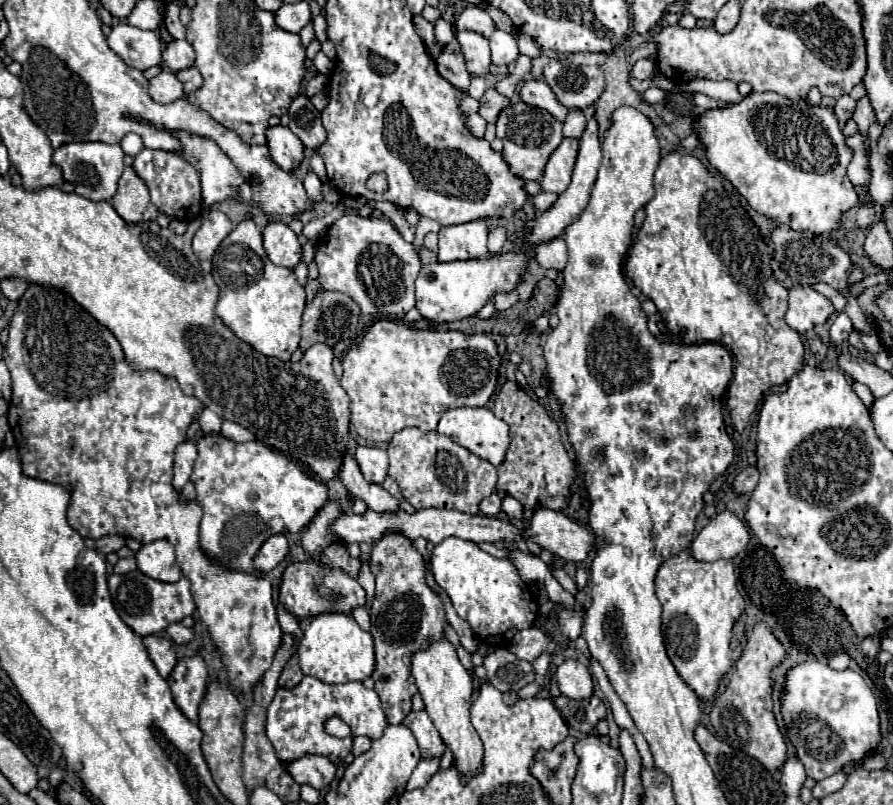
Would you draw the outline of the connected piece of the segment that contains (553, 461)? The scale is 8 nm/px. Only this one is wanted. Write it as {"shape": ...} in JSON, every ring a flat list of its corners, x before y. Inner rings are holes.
{"shape":[[506,382,502,386,492,412,510,426,510,448,506,452,506,460,498,466,498,492,514,496,524,506,552,508,558,512,566,510,572,498,570,486,576,480,576,470,564,444,560,442,558,424,536,400,520,390,516,382]]}

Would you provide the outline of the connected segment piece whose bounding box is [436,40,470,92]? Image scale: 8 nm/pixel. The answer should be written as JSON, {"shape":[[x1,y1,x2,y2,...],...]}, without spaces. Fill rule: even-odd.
{"shape":[[456,40,452,44,448,44,448,52,440,54,436,64,438,64,438,72,442,74,442,78,446,78,454,88,468,92,470,74,466,70,464,58,460,56,460,48,458,48]]}

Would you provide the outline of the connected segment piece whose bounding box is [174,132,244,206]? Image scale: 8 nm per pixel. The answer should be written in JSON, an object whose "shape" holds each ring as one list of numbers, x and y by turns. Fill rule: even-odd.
{"shape":[[174,132,174,136,182,142,184,158,200,172,204,204,212,206,232,198,244,180,226,154,208,138,190,136,186,132]]}

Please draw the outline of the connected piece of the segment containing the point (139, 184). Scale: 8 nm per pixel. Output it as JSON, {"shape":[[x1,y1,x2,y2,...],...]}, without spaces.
{"shape":[[130,166,124,168,124,174,118,182,118,192,112,198,112,206,118,216,122,216,128,224,156,220,158,216,158,208,154,208,154,204,150,202,146,184,136,176]]}

